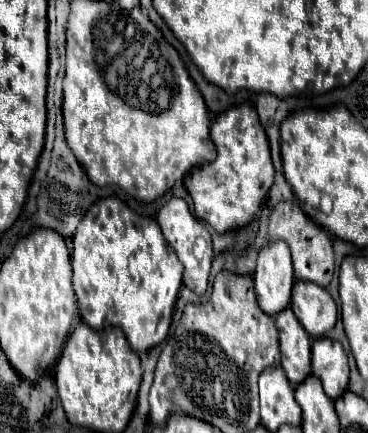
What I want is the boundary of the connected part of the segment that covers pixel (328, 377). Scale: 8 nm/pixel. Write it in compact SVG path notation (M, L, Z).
M317 338L311 346L311 366L313 374L323 382L325 394L329 398L339 398L349 384L349 364L343 346L331 338Z

